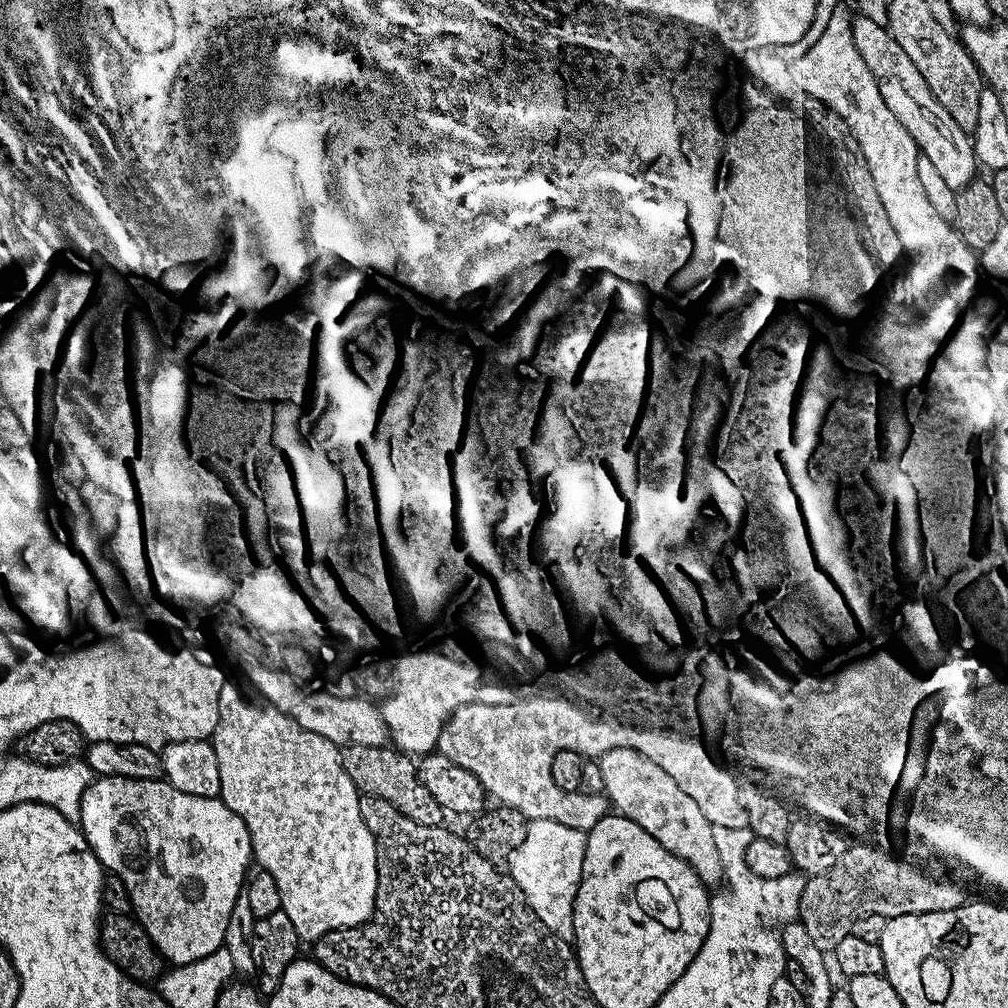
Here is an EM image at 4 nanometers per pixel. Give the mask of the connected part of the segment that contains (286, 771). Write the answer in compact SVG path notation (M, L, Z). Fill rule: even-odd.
M226 682L222 686L222 694L218 698L218 726L213 730L210 742L214 746L214 754L218 754L218 778L220 779L219 799L234 814L246 822L246 830L250 834L252 843L252 855L255 863L259 867L265 868L274 878L278 885L280 895L280 911L294 922L294 930L300 936L301 941L315 942L327 932L333 932L339 928L353 928L359 924L364 924L372 916L372 911L376 905L376 887L378 886L378 866L376 865L376 843L372 837L372 832L362 822L360 813L361 793L356 791L354 782L350 782L348 777L349 769L344 768L344 760L340 757L341 749L335 744L331 744L326 738L298 726L298 722L291 720L286 714L282 714L273 704L265 702L263 699L255 698L251 700L238 685Z

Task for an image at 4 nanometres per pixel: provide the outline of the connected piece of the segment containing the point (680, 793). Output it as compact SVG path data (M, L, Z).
M615 748L598 757L598 763L604 775L604 791L609 805L619 815L633 820L650 838L682 858L700 876L705 886L720 884L724 879L717 829L698 810L698 802L662 770L650 758L646 758L633 748Z

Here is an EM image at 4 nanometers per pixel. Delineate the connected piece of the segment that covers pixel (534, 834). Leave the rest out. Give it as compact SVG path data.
M553 820L531 821L526 830L526 838L522 846L510 861L510 875L512 880L526 894L526 902L538 918L542 918L542 926L546 926L551 932L561 936L566 941L572 940L572 927L574 926L574 898L576 887L582 878L582 858L584 857L585 833L575 832L570 826L562 826Z

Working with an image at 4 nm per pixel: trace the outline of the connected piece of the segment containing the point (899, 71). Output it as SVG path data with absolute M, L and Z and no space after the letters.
M861 14L851 21L851 30L854 46L858 46L858 53L871 70L884 104L890 106L890 114L894 114L894 118L898 118L898 122L906 126L919 155L926 163L938 170L939 177L942 178L942 182L946 182L947 186L953 190L963 188L977 175L978 161L969 147L964 145L963 148L956 141L958 129L955 122L935 100L922 75L914 66L914 62L910 62L906 50L898 46L898 42L887 27L878 25L873 19Z

